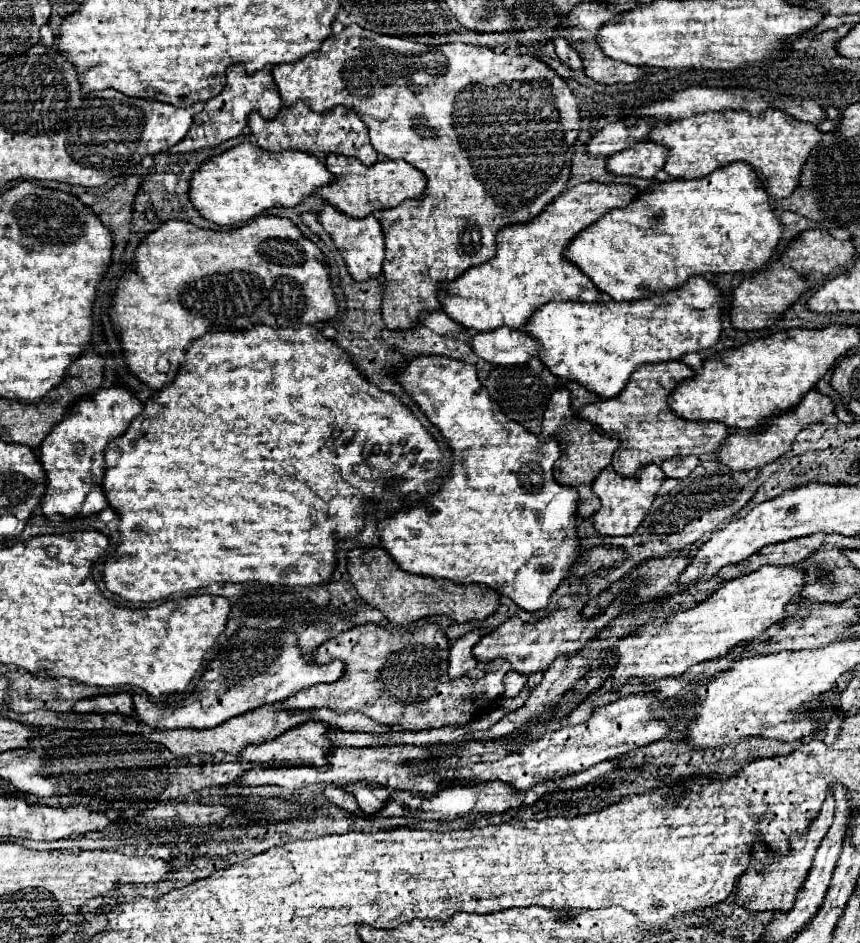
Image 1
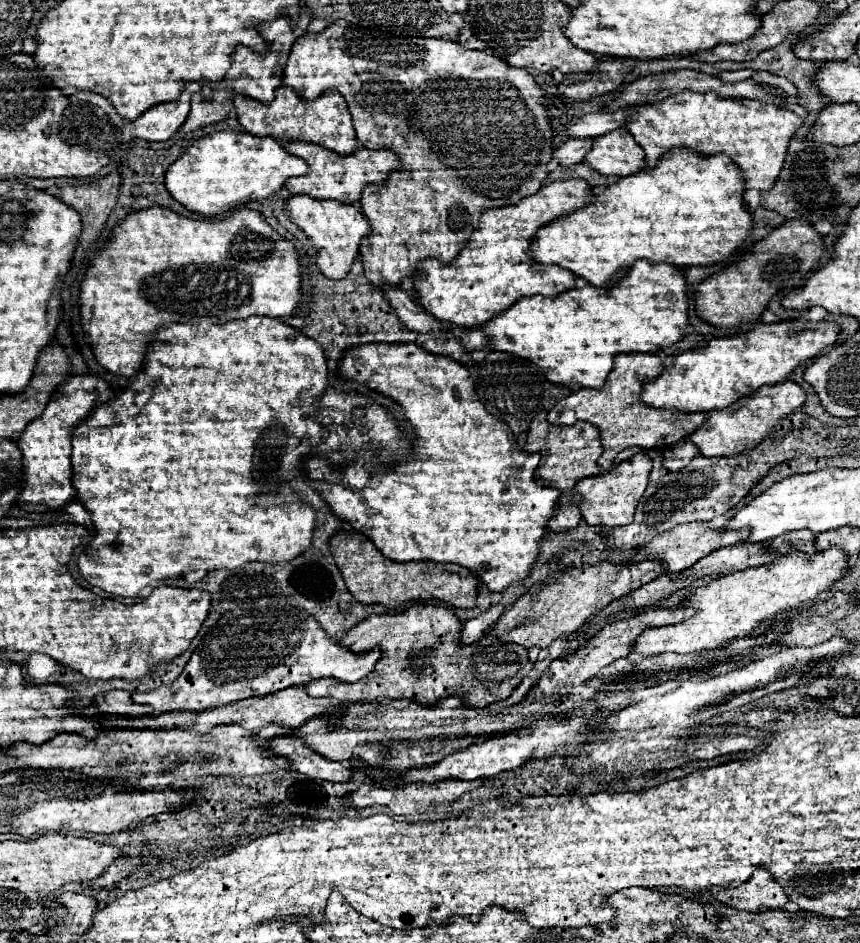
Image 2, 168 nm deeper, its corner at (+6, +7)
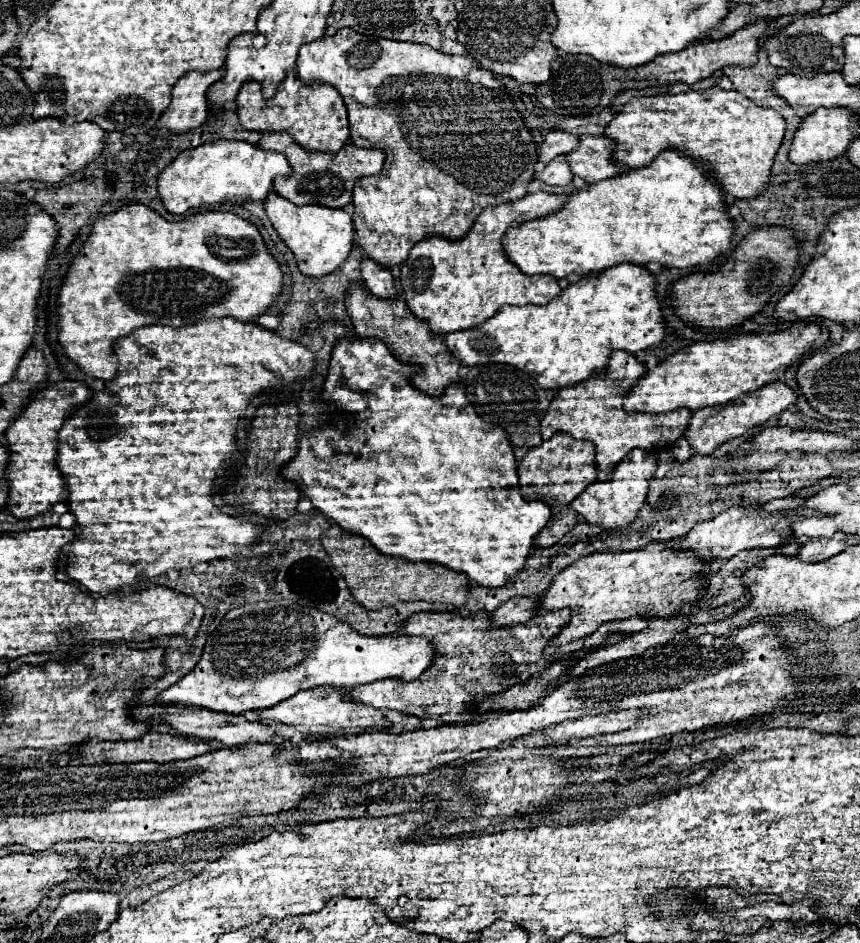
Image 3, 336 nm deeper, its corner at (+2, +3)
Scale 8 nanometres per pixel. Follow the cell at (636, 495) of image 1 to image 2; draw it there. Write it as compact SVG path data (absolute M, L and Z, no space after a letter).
M636 454L626 462L620 462L618 466L614 466L610 472L600 474L600 476L590 476L584 478L576 484L576 494L582 496L580 500L580 512L584 516L584 520L592 526L600 524L600 526L624 526L632 522L634 510L638 500L642 498L646 484L649 481L650 470L653 464L648 454Z

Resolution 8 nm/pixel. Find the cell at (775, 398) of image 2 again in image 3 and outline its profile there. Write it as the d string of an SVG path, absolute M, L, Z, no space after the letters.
M772 382L752 394L746 394L738 400L734 400L732 404L726 406L716 406L716 408L704 408L704 410L696 410L692 414L692 420L686 428L684 438L690 442L690 446L694 448L694 452L698 454L712 454L720 444L738 438L742 434L746 434L750 428L764 424L768 418L784 412L786 408L790 408L796 402L796 392L786 386L784 382Z

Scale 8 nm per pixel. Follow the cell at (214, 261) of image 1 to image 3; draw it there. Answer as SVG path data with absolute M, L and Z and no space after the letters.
M128 204L96 220L82 254L68 270L58 296L60 344L68 358L86 374L112 380L118 372L114 344L120 336L150 324L186 326L226 316L250 322L276 302L282 292L282 282L282 268L252 222L230 212L202 212L178 222L168 222L144 204Z

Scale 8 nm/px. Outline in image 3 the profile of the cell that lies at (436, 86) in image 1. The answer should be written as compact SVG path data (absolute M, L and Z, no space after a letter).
M342 28L334 36L324 36L320 40L314 40L310 44L300 46L298 60L296 60L296 72L304 84L316 84L316 82L330 84L342 94L346 108L348 108L350 140L354 146L380 148L388 154L382 172L376 176L358 180L354 186L354 194L352 194L352 204L354 204L352 218L354 218L356 240L358 240L360 248L366 252L366 256L370 260L374 260L376 264L380 264L384 268L392 268L392 266L402 264L408 258L408 252L416 246L416 242L430 238L430 236L442 236L446 240L460 240L460 238L464 238L464 234L470 232L470 228L474 226L474 220L478 218L478 214L484 208L514 202L514 200L520 200L528 194L528 184L534 180L534 174L536 174L534 166L538 162L538 146L534 142L532 130L526 126L524 118L520 116L520 112L514 106L512 96L502 86L502 82L496 78L496 74L488 72L486 68L480 68L480 64L476 64L476 60L472 60L472 56L452 56L452 54L444 54L440 50L434 50L432 46L426 46L426 44L398 42L398 40L386 40L386 38L380 38L380 42L378 42L370 36L354 32L352 28Z

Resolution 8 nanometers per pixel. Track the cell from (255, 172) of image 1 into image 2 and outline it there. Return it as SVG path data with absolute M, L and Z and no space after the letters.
M222 130L196 140L166 172L166 190L192 212L216 216L250 200L272 196L292 176L302 176L306 164L290 156L274 138L256 138L250 132Z

